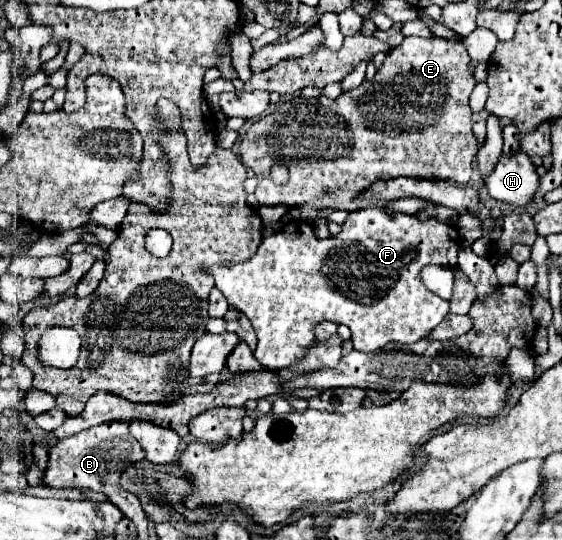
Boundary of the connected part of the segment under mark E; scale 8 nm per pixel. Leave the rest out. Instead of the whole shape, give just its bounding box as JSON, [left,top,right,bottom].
[239,37,479,207]

